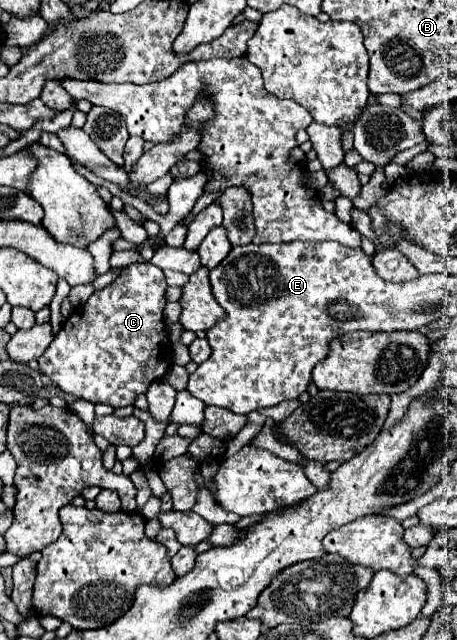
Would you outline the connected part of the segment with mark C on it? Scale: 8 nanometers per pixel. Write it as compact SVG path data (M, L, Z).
M139 262L129 264L113 280L113 284L105 286L99 292L93 292L85 304L77 306L71 312L47 352L39 358L41 372L63 392L83 398L87 402L101 402L113 408L131 406L135 402L135 396L147 392L149 384L163 378L167 374L167 368L171 366L171 342L163 322L165 290L167 282L161 268Z

